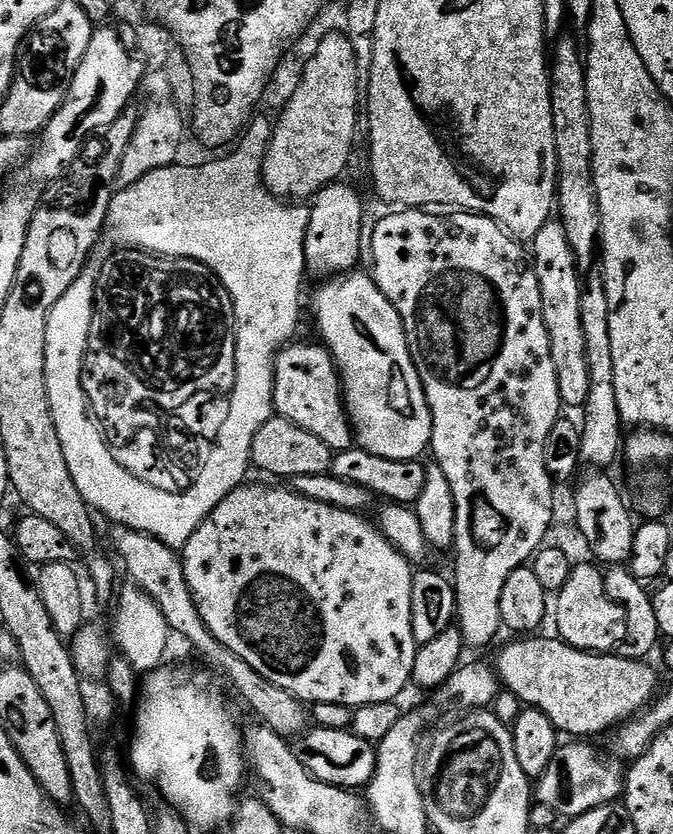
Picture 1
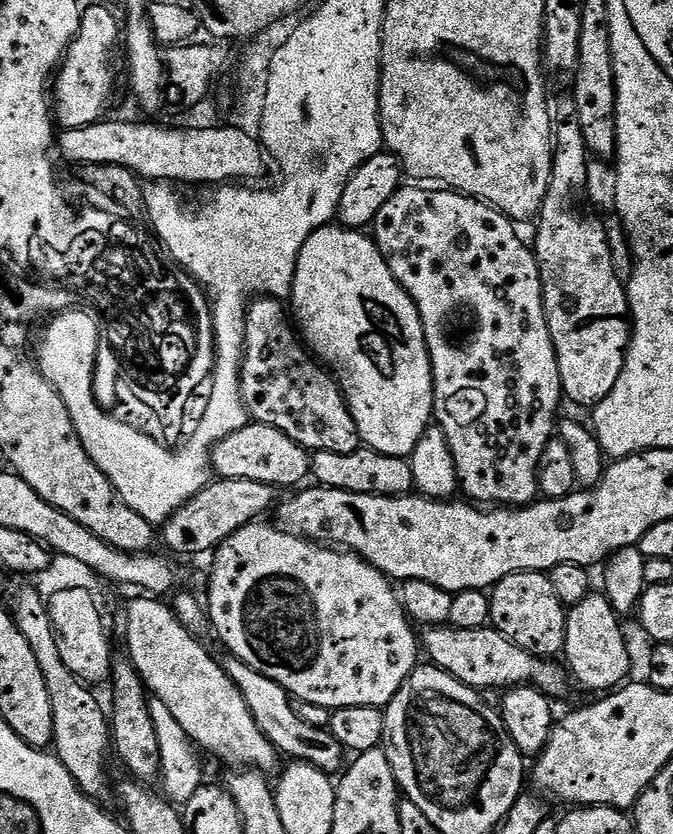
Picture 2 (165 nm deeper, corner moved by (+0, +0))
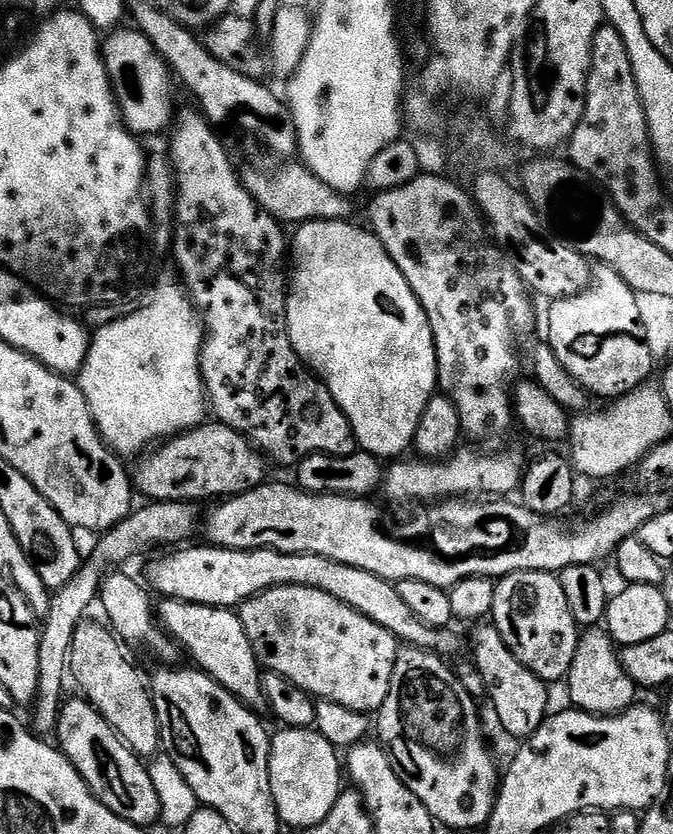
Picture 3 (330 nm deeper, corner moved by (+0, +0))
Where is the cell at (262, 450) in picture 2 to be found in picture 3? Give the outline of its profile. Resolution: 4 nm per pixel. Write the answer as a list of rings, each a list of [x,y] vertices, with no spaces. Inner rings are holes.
[[[205,422],[199,428],[173,436],[141,455],[139,460],[136,472],[134,468],[134,488],[152,502],[201,502],[207,496],[231,498],[259,488],[266,480],[265,457],[242,433],[219,422]]]

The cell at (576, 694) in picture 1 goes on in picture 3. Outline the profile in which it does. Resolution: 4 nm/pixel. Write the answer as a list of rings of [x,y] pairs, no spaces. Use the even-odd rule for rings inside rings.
[[[192,546],[181,547],[173,551],[176,552],[173,556],[164,556],[149,566],[147,587],[153,593],[156,591],[157,597],[211,608],[235,609],[268,588],[284,588],[288,584],[306,586],[323,590],[330,594],[330,598],[338,598],[338,602],[350,606],[358,614],[370,618],[370,622],[382,626],[382,630],[394,634],[401,645],[423,648],[445,657],[455,657],[460,648],[460,640],[452,630],[431,628],[429,624],[424,624],[413,614],[410,606],[402,602],[396,593],[396,584],[383,580],[376,572],[358,570],[352,564],[334,562],[328,556],[282,552],[279,548],[188,547]]]

